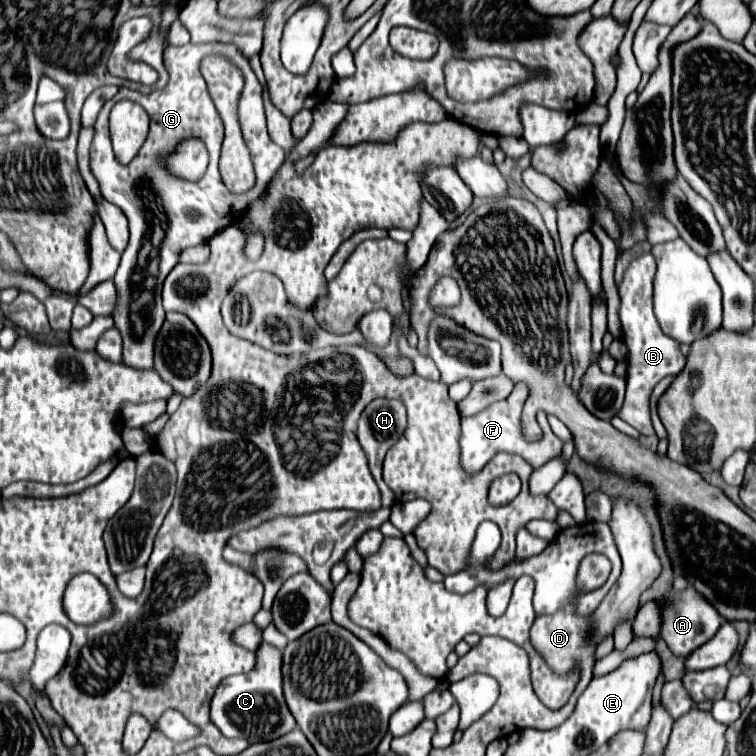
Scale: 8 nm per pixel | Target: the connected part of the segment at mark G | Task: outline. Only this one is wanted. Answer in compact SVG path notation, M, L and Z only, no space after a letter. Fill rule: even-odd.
M219 42L199 44L199 46L195 44L167 46L165 68L169 72L169 84L163 90L155 90L143 96L135 90L121 88L117 96L101 108L95 122L95 136L91 142L91 160L89 160L89 168L95 180L99 182L99 190L103 198L121 206L129 218L131 240L125 252L121 254L121 266L117 268L117 274L113 278L117 286L117 304L111 316L113 316L115 328L121 332L121 338L123 338L123 364L137 370L153 368L155 336L165 320L165 310L161 306L161 286L165 276L175 266L179 252L189 246L203 244L215 232L235 222L241 222L249 204L261 196L261 192L265 190L265 184L275 176L275 172L281 168L281 164L287 158L287 152L275 142L271 142L267 134L261 84L253 74L249 60L241 56L235 46L219 44ZM215 50L223 50L223 54L231 60L231 64L235 64L241 70L241 74L245 74L245 86L239 98L237 116L241 124L241 134L251 152L255 178L257 178L255 186L245 194L231 194L223 186L217 170L217 156L223 140L223 120L207 92L207 84L199 70L201 60L209 54L215 54ZM117 100L133 100L141 104L151 118L149 136L129 166L115 162L111 140L109 140L109 115L111 106ZM183 138L201 138L211 156L205 176L197 182L181 182L161 166L161 156L171 152L173 146L177 146L177 142L181 142ZM185 208L197 208L201 210L201 216L197 220L189 220L185 216ZM169 228L171 228L171 236L169 236Z

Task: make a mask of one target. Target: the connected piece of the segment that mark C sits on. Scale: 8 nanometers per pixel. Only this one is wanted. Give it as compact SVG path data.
M261 642L255 652L257 662L249 674L227 676L211 700L211 720L227 738L245 738L249 744L275 740L295 728L295 718L287 710L281 678L281 650Z

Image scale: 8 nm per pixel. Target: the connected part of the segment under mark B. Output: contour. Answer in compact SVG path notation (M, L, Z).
M651 252L639 256L631 262L629 270L625 272L623 282L619 284L619 296L621 296L621 328L623 328L623 342L627 344L627 394L623 408L619 410L619 418L623 418L627 424L637 428L641 434L653 434L651 418L649 418L649 396L653 386L663 380L669 374L677 374L685 366L685 356L679 352L679 344L665 336L657 324L657 318L653 314L653 276L657 269L656 261Z

